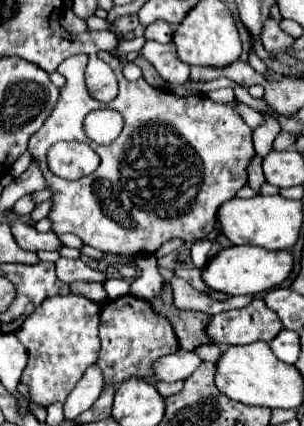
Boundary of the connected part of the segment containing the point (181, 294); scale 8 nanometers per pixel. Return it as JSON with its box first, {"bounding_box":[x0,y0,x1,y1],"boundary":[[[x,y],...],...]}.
{"bounding_box":[172,277,254,315],"boundary":[[[172,277],[172,293],[174,293],[174,305],[176,309],[184,309],[184,311],[200,311],[200,313],[208,313],[208,315],[216,315],[220,311],[226,309],[234,309],[234,307],[246,307],[250,301],[254,301],[252,295],[246,297],[230,297],[230,301],[214,301],[208,295],[196,291],[190,283],[186,283],[184,279]]]}

